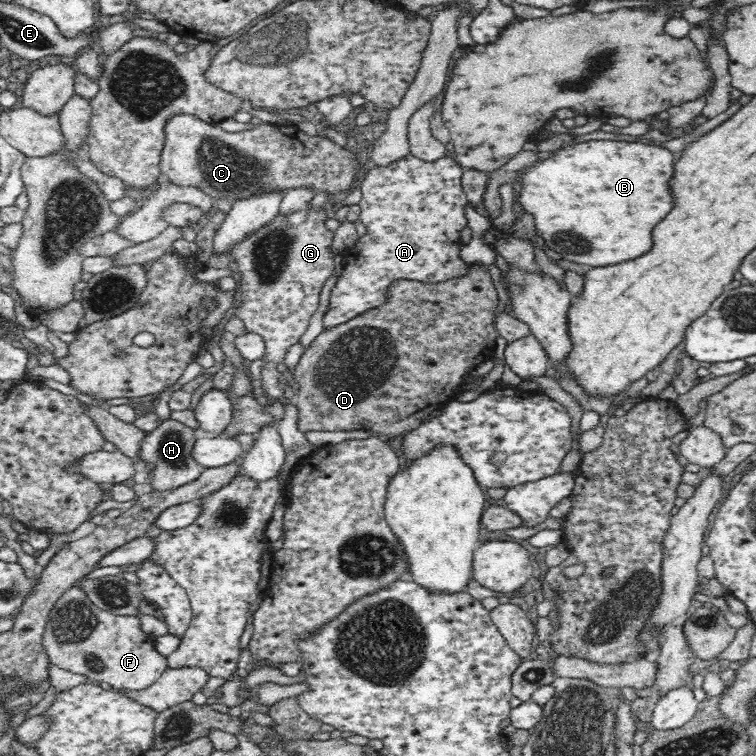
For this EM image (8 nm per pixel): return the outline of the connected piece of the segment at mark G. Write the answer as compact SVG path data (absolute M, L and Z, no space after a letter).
M306 206L287 215L279 212L272 222L256 229L228 248L227 254L238 264L237 272L240 273L241 279L239 288L241 288L242 303L235 308L236 315L244 321L248 333L259 334L264 339L264 365L260 375L262 388L272 402L283 400L284 392L288 388L286 378L278 370L278 366L282 364L284 358L293 356L293 353L298 350L300 337L306 332L310 318L320 308L320 290L324 288L324 282L334 274L332 256L334 233L326 228L326 220L328 220L328 214L324 207L314 210Z

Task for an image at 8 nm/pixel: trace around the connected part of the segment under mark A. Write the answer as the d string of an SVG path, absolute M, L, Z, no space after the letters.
M412 153L400 157L390 166L371 165L364 169L358 188L362 191L359 219L367 232L354 244L358 258L343 270L330 292L329 310L324 316L324 330L348 322L387 301L388 285L395 280L408 279L422 283L437 283L461 277L467 273L468 264L459 255L462 243L460 232L467 225L465 211L469 202L461 184L464 169L452 157L442 157L434 162L424 162Z

